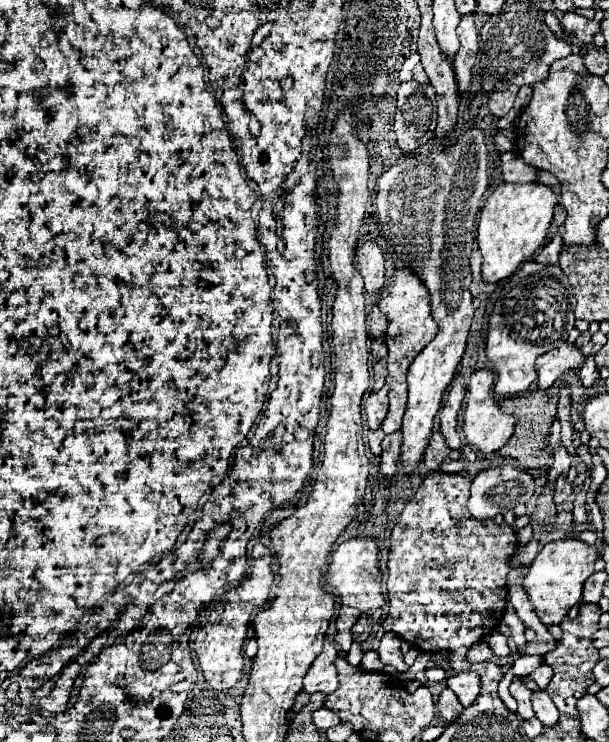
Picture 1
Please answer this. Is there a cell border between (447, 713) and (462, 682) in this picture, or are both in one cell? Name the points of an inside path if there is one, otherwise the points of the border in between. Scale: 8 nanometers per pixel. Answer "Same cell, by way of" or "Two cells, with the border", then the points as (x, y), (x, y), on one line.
Two cells, with the border (446, 686), (449, 689), (452, 689), (457, 694), (457, 697), (460, 699), (461, 705), (463, 705), (464, 708)

